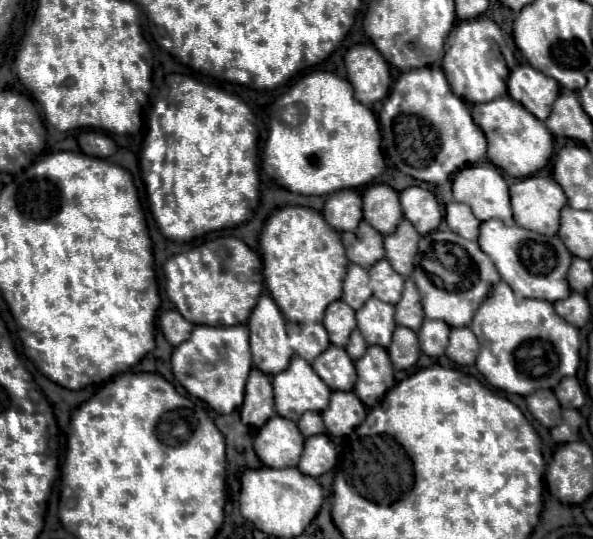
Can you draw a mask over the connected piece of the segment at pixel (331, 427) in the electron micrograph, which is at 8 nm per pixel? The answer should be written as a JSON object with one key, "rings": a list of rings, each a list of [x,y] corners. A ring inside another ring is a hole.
{"rings":[[[332,392],[330,406],[322,412],[326,432],[332,436],[352,434],[366,418],[364,404],[354,396],[354,392]]]}

